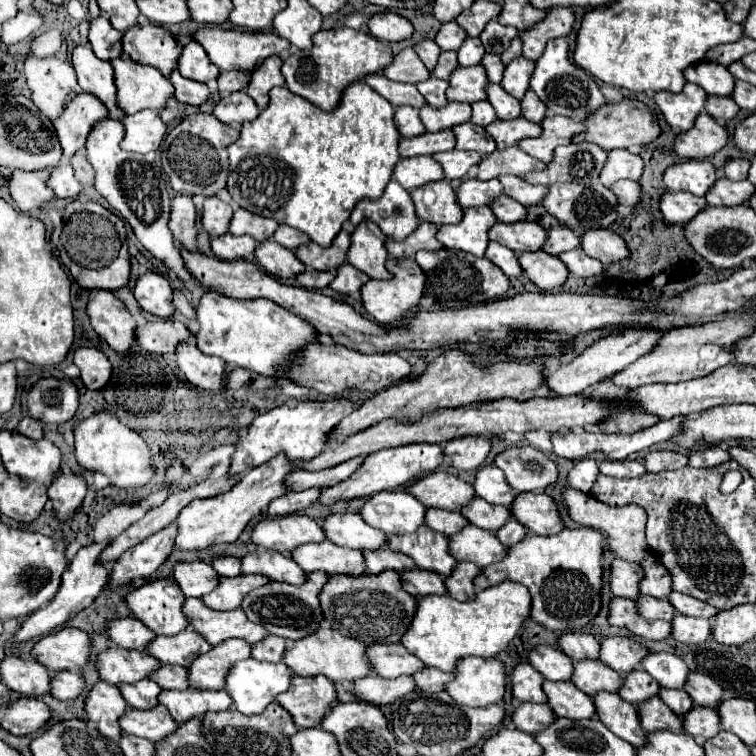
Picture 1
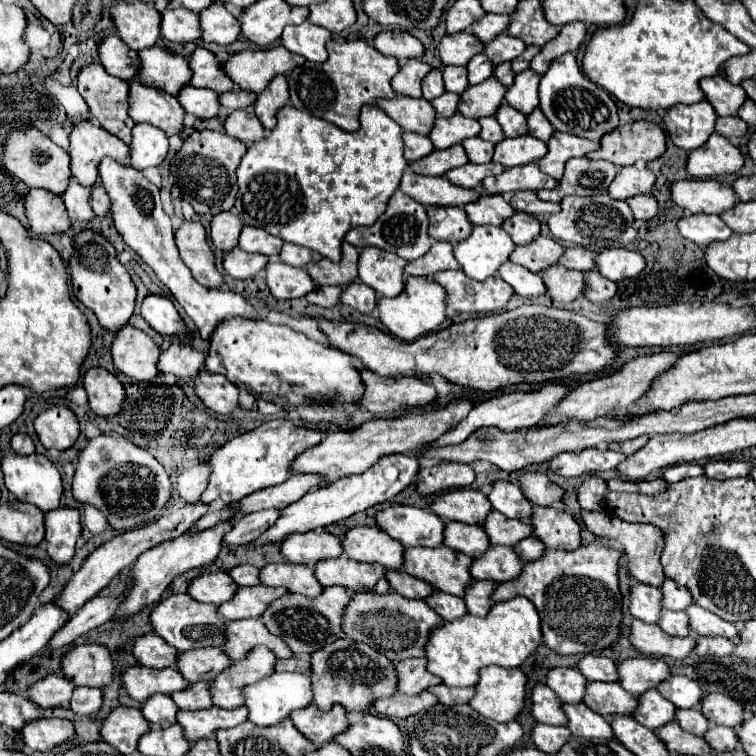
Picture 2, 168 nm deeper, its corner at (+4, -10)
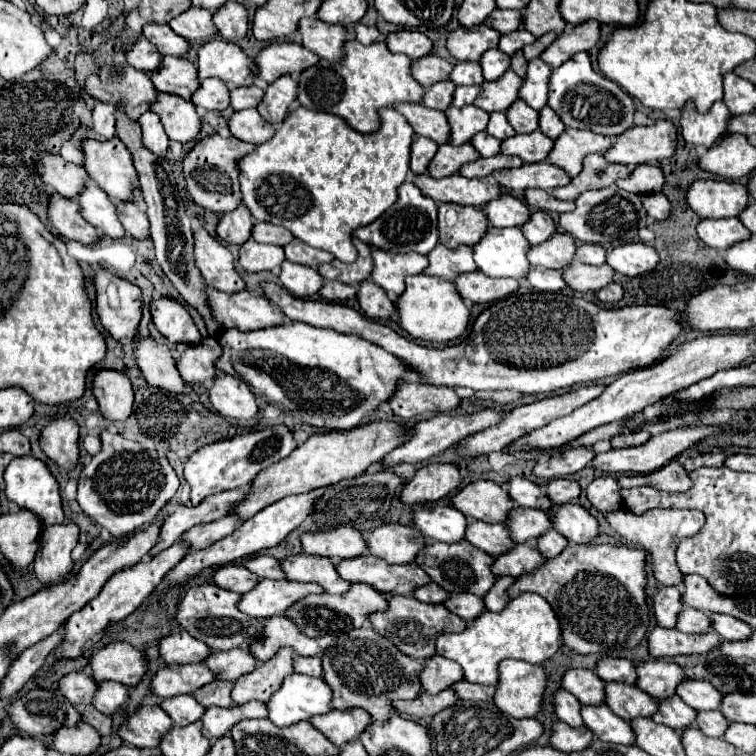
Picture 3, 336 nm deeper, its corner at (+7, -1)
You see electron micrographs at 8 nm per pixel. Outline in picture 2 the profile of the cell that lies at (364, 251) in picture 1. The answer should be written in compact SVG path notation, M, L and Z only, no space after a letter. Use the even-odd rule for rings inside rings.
M363 247L359 255L359 281L383 297L395 297L403 291L405 259L379 247Z

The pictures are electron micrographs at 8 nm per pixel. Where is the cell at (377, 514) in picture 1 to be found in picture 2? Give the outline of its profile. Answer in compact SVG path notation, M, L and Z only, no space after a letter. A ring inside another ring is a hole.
M393 505L377 511L375 521L383 533L399 541L403 547L443 545L445 523L433 511L407 505Z

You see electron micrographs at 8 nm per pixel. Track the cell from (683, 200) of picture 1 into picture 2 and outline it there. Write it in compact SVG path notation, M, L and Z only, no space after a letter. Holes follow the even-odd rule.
M709 213L681 217L677 221L677 227L685 239L695 241L699 247L705 247L705 243L709 241L727 239L733 233L729 227L725 227L725 223L721 223L719 215L709 215Z

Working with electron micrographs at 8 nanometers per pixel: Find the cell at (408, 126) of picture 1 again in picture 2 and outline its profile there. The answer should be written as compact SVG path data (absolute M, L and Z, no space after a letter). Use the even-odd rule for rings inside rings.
M403 131L403 143L405 143L405 159L407 161L421 159L433 151L433 143L429 141L427 135Z

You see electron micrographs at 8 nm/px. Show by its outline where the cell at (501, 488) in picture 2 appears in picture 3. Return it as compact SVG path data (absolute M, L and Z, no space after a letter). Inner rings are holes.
M512 478L510 480L510 498L514 498L514 502L518 506L526 506L526 508L538 508L538 510L550 510L552 500L548 498L548 494L544 492L542 486L526 480L526 478Z

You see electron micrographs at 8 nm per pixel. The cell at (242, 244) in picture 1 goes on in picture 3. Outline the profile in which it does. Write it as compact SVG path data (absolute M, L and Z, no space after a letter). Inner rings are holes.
M252 238L242 244L240 248L240 264L248 272L262 272L262 270L278 270L284 262L284 250L280 246L258 244Z

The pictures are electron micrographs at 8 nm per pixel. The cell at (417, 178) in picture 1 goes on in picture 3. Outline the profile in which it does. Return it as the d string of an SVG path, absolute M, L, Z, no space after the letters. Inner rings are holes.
M428 174L414 176L414 184L422 194L434 198L436 202L452 202L460 206L482 208L490 200L502 196L502 186L494 178L464 178L454 174L454 178L430 178Z

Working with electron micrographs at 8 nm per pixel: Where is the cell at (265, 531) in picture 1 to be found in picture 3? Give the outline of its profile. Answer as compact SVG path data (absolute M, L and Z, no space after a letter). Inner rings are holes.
M338 526L328 532L302 534L302 546L306 554L326 556L332 558L334 562L368 554L368 544L362 532L350 526ZM328 554L336 554L336 556L328 556Z

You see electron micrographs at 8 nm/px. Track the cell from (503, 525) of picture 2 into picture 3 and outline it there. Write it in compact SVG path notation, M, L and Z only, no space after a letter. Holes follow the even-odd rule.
M514 508L514 514L510 514L510 522L506 522L510 532L514 534L516 542L528 542L540 538L550 526L550 514L544 510L534 508Z

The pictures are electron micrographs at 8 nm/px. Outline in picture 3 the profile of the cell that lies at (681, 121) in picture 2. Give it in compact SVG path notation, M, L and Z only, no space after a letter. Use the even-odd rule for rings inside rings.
M716 102L710 108L710 114L698 114L694 110L682 110L682 136L694 146L712 148L728 130L728 120L732 118L724 102Z

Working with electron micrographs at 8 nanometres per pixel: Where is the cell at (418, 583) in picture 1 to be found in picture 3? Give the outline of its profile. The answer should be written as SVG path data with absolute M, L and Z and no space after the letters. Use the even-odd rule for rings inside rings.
M454 594L454 596L450 596L450 600L444 602L444 606L450 612L458 614L466 622L476 620L486 610L484 600L478 598L478 596L474 596L474 594Z

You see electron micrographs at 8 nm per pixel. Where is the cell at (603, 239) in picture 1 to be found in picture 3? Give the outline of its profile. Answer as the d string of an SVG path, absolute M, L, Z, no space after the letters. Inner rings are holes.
M642 242L622 244L608 252L608 264L624 276L640 276L644 272L650 272L658 266L658 262L658 252Z

